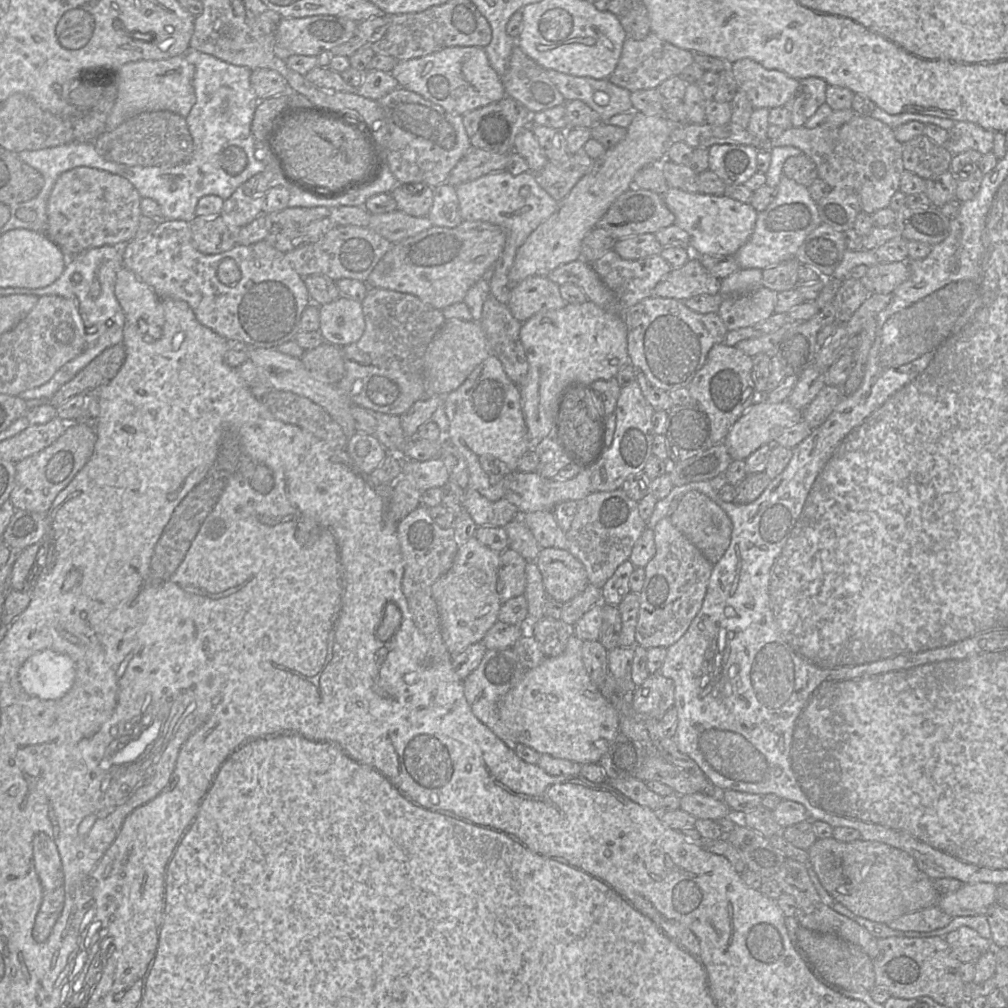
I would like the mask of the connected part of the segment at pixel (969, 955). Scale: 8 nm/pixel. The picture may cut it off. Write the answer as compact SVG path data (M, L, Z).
M967 926L948 933L944 938L953 955L961 963L975 963L983 954L994 948L991 939L983 938L978 932Z

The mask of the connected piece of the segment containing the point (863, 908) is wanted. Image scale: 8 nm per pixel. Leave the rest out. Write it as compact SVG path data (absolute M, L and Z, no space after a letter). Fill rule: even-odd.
M830 837L816 839L807 852L809 863L823 888L837 902L859 917L886 924L905 914L936 906L941 897L933 880L918 868L915 860L906 852L890 845L861 839L841 842Z

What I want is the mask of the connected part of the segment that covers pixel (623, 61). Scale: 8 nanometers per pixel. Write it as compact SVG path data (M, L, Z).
M650 32L644 39L624 41L618 64L608 80L630 92L656 89L665 80L678 76L693 62L692 52L678 48Z

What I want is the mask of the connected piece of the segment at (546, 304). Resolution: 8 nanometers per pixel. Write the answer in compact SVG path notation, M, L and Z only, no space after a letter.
M530 276L513 284L507 305L514 318L524 323L538 312L560 309L566 304L557 283L546 276Z

